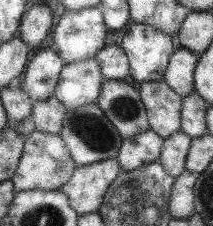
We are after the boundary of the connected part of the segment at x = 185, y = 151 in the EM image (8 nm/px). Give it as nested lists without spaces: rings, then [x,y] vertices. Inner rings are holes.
[[[183,131],[174,133],[165,139],[165,147],[162,148],[161,159],[158,162],[163,169],[167,170],[167,173],[171,174],[171,177],[179,177],[185,172],[185,161],[190,153],[189,147],[191,147],[192,140],[190,134]]]

